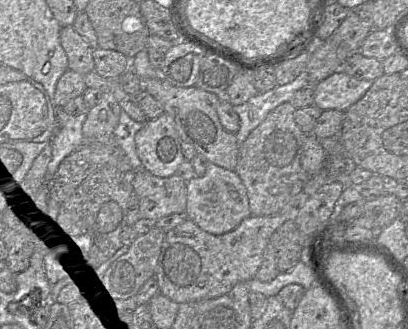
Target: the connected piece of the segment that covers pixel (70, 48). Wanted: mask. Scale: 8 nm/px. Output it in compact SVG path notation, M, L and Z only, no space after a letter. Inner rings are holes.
M72 26L62 27L59 37L67 56L68 69L81 75L94 71L94 48Z

